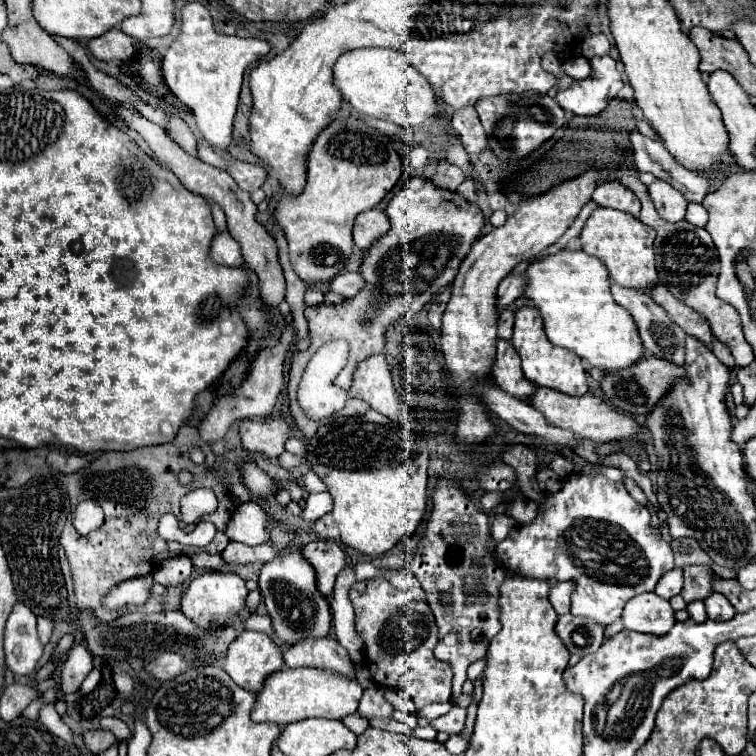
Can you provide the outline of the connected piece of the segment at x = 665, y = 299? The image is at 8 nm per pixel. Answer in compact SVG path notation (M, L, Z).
M652 285L650 289L650 297L662 305L666 309L666 313L670 315L670 319L682 327L688 335L694 335L696 339L704 341L706 345L712 343L712 333L710 333L710 327L708 327L708 321L694 309L690 309L688 305L684 305L680 299L676 299L666 287L662 285Z

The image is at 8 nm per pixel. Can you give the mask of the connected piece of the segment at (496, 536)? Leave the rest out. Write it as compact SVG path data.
M496 515L494 523L492 523L492 529L490 529L490 535L492 535L494 543L504 541L506 535L508 535L508 531L510 531L514 525L516 525L516 521L514 521L512 517L508 517L508 515Z

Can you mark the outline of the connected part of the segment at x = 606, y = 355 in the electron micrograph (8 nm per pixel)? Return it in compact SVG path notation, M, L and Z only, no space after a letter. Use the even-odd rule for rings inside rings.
M562 249L556 255L546 255L532 261L526 269L526 289L524 295L528 301L540 311L544 319L544 331L550 343L556 347L564 347L574 351L578 357L586 359L592 367L600 371L614 371L624 369L638 359L642 359L642 341L638 337L638 329L626 309L622 309L610 295L610 281L608 271L596 257L586 255L584 251L568 251Z

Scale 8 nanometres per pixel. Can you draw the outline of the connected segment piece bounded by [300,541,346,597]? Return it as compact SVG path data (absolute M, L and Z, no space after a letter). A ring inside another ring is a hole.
M312 541L308 545L302 545L300 553L316 571L318 591L324 597L330 597L334 589L334 579L346 565L344 551L334 541Z

